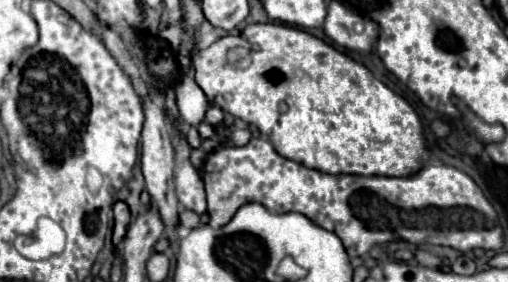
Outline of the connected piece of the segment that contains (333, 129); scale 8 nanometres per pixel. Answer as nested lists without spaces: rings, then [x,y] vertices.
[[[246,24],[244,30],[240,32],[240,36],[228,34],[228,36],[218,38],[216,42],[212,42],[208,48],[198,50],[192,58],[192,64],[194,64],[194,80],[204,90],[206,98],[212,104],[220,106],[226,114],[232,114],[232,116],[236,116],[248,124],[254,124],[262,134],[266,134],[270,138],[270,142],[274,144],[278,154],[282,154],[288,160],[300,162],[308,168],[314,168],[314,170],[326,172],[326,174],[410,176],[422,168],[422,158],[428,158],[428,150],[426,150],[426,144],[422,138],[422,124],[420,124],[418,114],[412,110],[412,106],[404,98],[394,94],[390,88],[386,88],[380,80],[376,80],[366,66],[362,66],[360,62],[354,62],[350,56],[338,52],[334,46],[326,44],[324,40],[320,40],[308,32],[302,32],[302,30],[296,30],[290,26],[282,26],[282,24]]]

